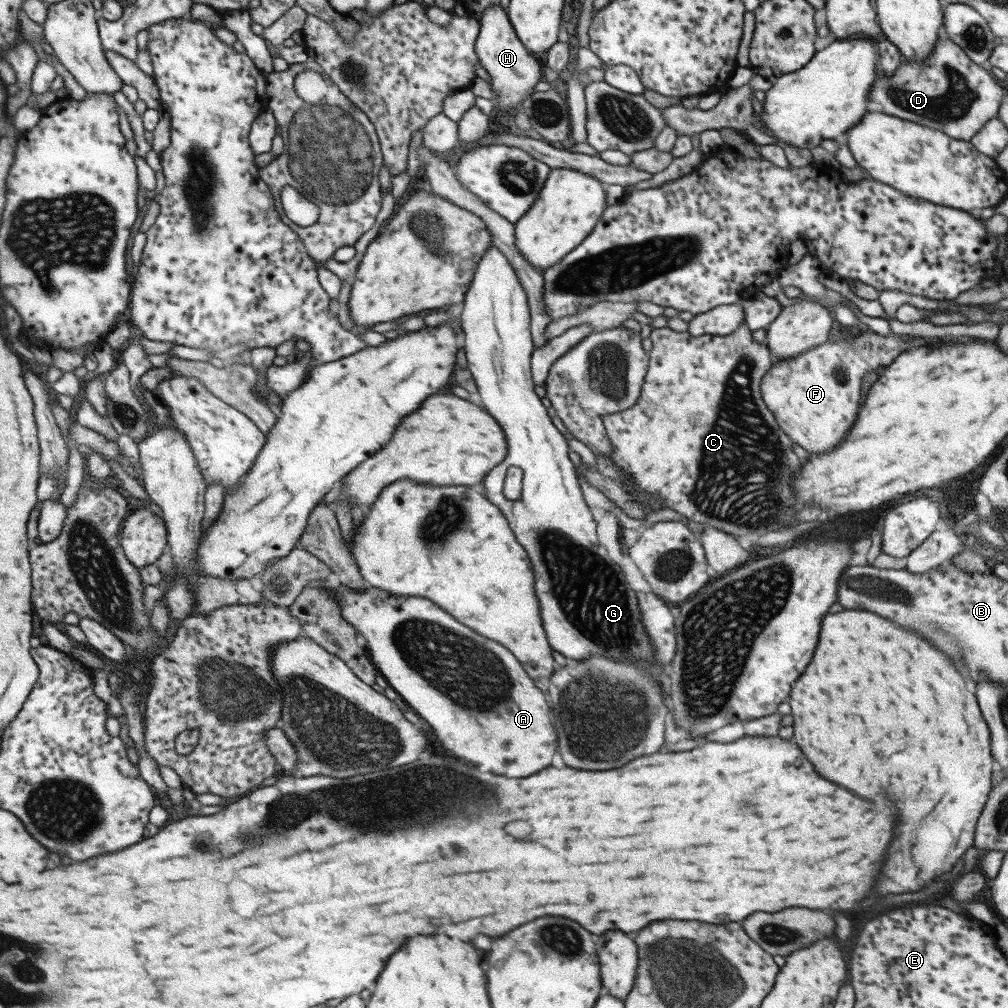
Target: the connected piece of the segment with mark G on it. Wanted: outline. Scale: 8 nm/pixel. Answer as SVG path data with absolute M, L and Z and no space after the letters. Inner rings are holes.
M494 245L479 261L470 287L470 292L465 294L462 311L462 345L468 368L477 381L482 403L502 428L508 444L506 458L484 480L486 497L506 517L515 540L527 553L531 565L535 564L535 592L539 592L538 605L543 608L543 628L547 628L547 640L551 640L551 648L567 660L583 660L591 654L599 654L615 662L647 662L651 660L653 652L641 626L636 592L627 584L621 567L609 558L606 548L600 544L595 521L581 497L575 468L567 457L569 448L566 440L549 420L544 399L533 393L530 359L535 344L530 332L527 296L507 258ZM512 466L523 471L517 500L509 500L501 493L505 470Z

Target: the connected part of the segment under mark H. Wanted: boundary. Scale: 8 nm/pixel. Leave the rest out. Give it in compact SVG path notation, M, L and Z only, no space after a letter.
M492 4L479 20L480 35L475 40L475 52L479 64L490 74L491 90L497 101L499 112L513 114L513 106L520 106L539 80L539 62L529 54L529 49L518 39L507 13L499 4Z

